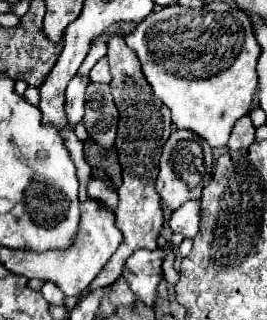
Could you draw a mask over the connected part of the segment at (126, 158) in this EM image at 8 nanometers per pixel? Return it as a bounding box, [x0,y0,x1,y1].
[90,36,172,288]

